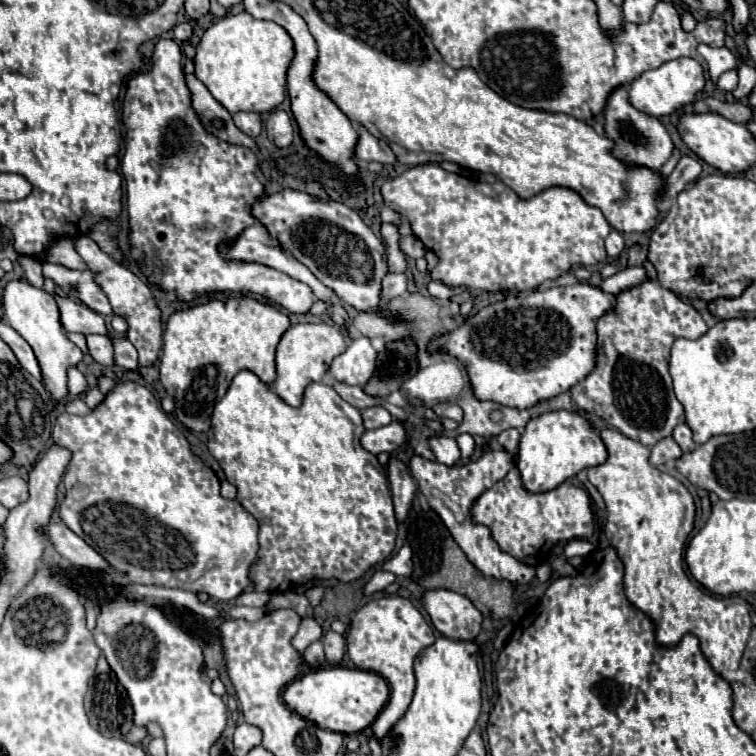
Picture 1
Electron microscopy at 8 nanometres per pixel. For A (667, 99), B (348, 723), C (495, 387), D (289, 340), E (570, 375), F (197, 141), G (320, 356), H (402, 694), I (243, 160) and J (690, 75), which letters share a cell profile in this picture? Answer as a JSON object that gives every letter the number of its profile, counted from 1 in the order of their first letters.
{"A":1,"B":2,"C":3,"D":4,"E":3,"F":5,"G":4,"H":6,"I":5,"J":1}

